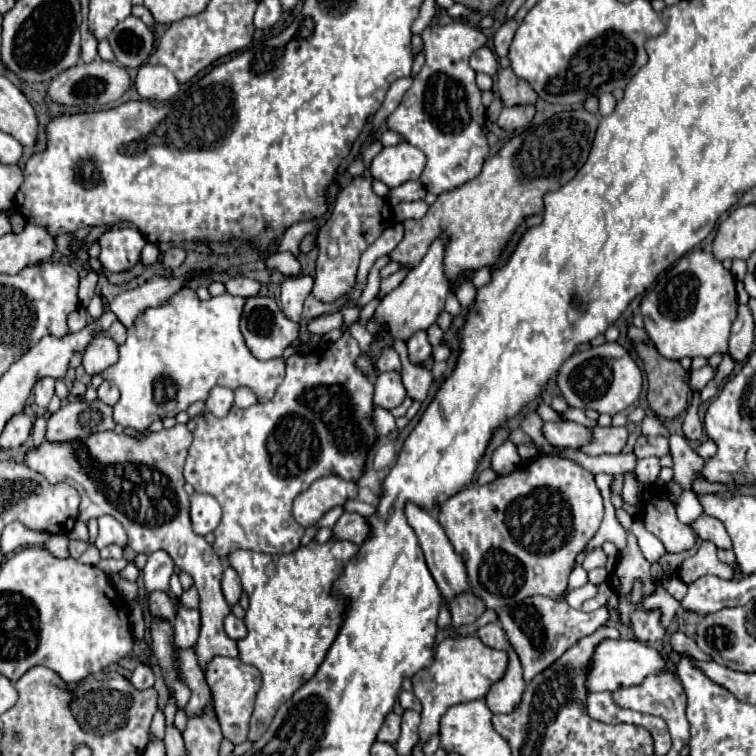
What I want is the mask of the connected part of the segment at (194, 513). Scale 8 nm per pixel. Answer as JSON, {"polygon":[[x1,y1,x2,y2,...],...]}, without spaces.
{"polygon":[[195,492,191,496,191,522,193,530,201,536,213,532,221,520,221,506,209,494]]}

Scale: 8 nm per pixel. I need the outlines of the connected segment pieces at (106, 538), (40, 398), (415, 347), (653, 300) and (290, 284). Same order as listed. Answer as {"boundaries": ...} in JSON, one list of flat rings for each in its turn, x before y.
{"boundaries":[[[101,516,99,518,99,534,95,540,95,546,101,550,109,544,117,544,117,546,125,546,127,544,127,532,121,526,121,522,117,522,111,516]],[[41,378,35,388,33,388,33,394,35,394,35,402,39,406,47,406,55,394,55,378]],[[425,330,415,332,407,342,407,350,409,350,411,364,417,364,417,366,423,364,431,356,431,344,427,340,427,332]],[[693,250,673,264,657,280,655,288,645,294,641,314,655,348,669,360,727,354,731,324,737,316,735,278,711,252]],[[309,274,287,276,281,284,281,306,287,318,299,322,303,300,309,296,313,288,313,278]]]}

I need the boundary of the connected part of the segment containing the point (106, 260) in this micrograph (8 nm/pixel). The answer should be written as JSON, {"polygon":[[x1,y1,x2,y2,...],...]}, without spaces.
{"polygon":[[135,228,107,230,99,238,101,254,99,260,107,272,131,270,141,260,141,250,147,244,145,236]]}

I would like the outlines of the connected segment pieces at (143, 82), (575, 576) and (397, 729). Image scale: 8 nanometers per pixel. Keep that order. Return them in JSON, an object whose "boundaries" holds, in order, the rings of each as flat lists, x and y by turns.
{"boundaries":[[[143,64,135,78,137,92,145,100,153,102,167,102,179,92,179,82,165,66,151,66]],[[575,566,573,572,569,574,569,588,567,590,573,590,573,588,581,588,587,584,587,574,581,566]],[[391,712,385,718,385,722,383,722,383,726,381,726,379,734,377,734,377,740,395,744,397,738,399,738,399,734,401,734,401,716,397,716,395,712]]]}

